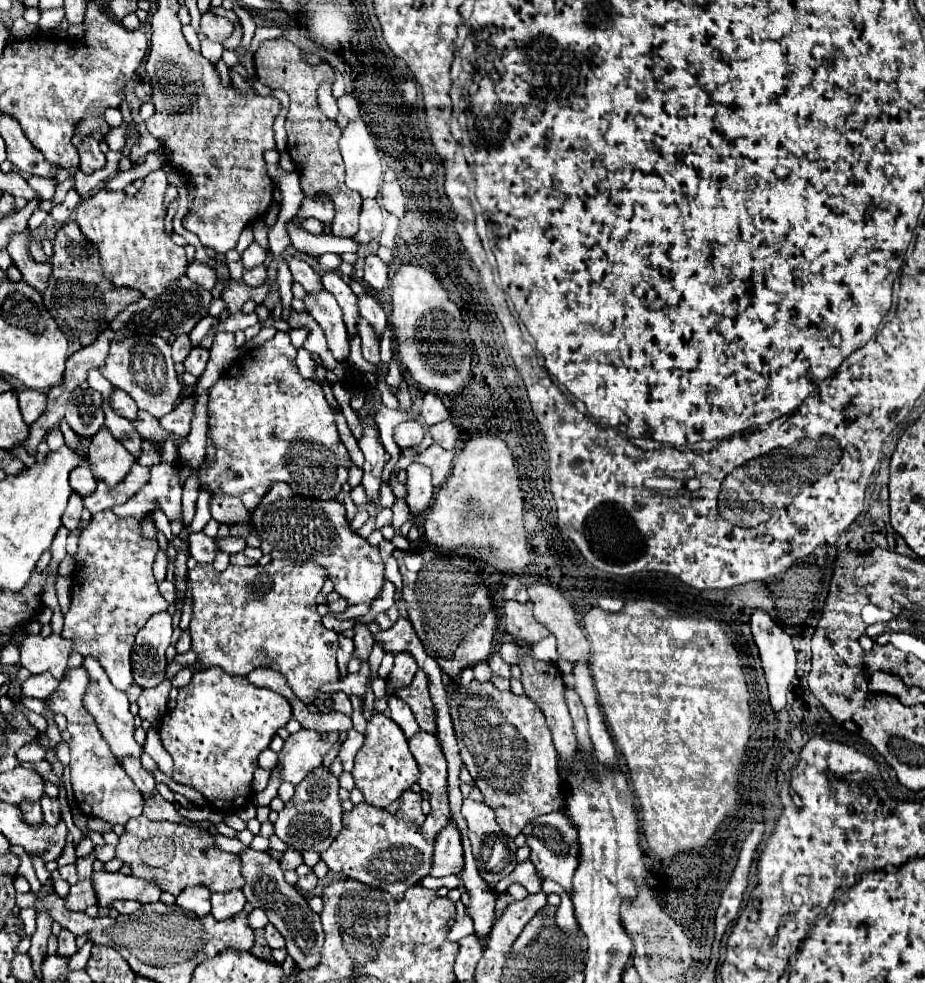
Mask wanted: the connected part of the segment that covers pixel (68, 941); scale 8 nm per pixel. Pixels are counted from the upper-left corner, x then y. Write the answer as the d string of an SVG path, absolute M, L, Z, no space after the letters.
M62 929L60 935L58 935L58 951L56 951L56 955L72 957L76 951L78 951L78 947L76 947L76 939L74 939L74 935L70 935L70 931Z

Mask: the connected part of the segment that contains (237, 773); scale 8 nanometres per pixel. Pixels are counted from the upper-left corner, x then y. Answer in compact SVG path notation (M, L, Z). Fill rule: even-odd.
M210 667L210 671L196 671L192 681L178 689L176 701L176 709L162 717L158 729L164 749L174 759L174 781L194 787L222 813L240 811L252 795L250 787L252 775L258 767L258 755L270 745L276 731L284 727L292 717L290 703L270 689L254 687L246 677L226 675L226 671L220 667Z

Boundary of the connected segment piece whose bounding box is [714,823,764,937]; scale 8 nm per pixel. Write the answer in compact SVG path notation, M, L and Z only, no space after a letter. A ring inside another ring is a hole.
M756 823L750 831L750 835L744 839L742 849L740 849L740 857L738 863L732 871L730 883L724 889L722 897L720 897L720 905L716 909L716 921L714 921L714 931L718 937L724 935L726 927L738 917L738 909L742 905L742 897L744 891L748 887L748 873L750 873L750 865L754 861L754 853L762 841L762 833L764 833L764 825Z

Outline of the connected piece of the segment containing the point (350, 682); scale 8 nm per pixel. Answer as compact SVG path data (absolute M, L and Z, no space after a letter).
M368 663L362 665L360 673L354 673L354 675L348 675L346 679L334 683L336 691L344 691L346 695L356 695L360 697L362 705L366 701L366 689L368 689L368 677L370 677L370 669L368 669Z

